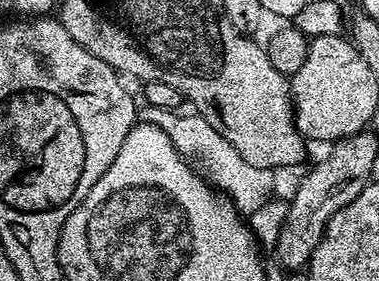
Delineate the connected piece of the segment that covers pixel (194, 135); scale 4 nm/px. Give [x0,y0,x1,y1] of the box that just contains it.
[139,106,276,217]

